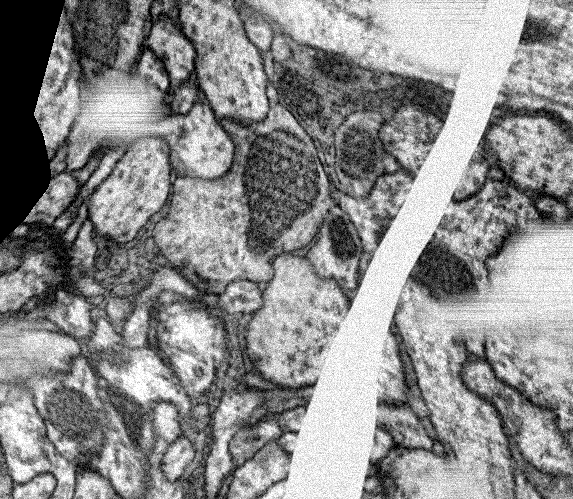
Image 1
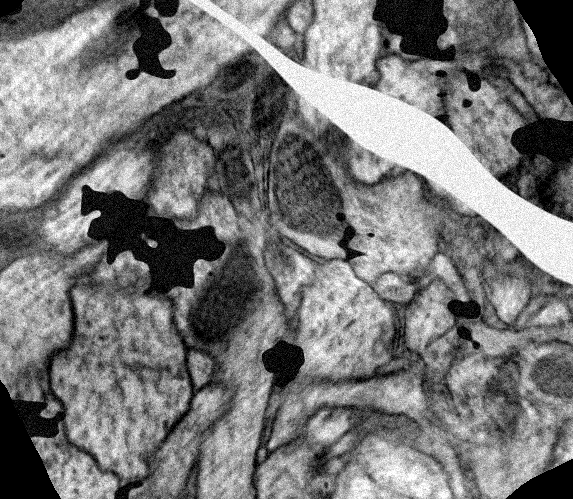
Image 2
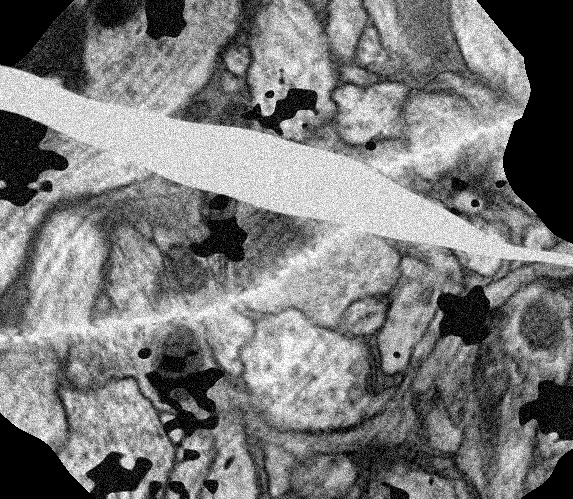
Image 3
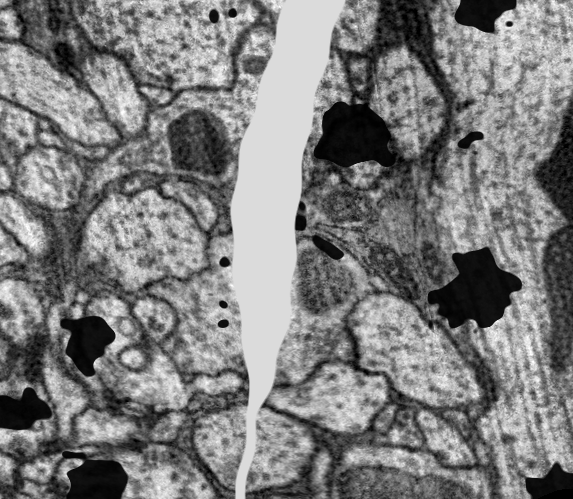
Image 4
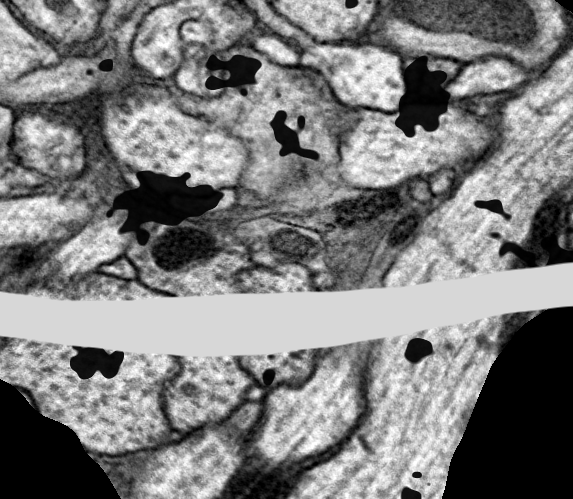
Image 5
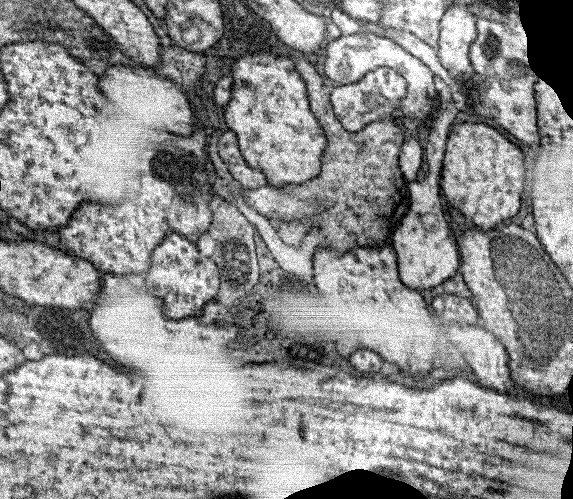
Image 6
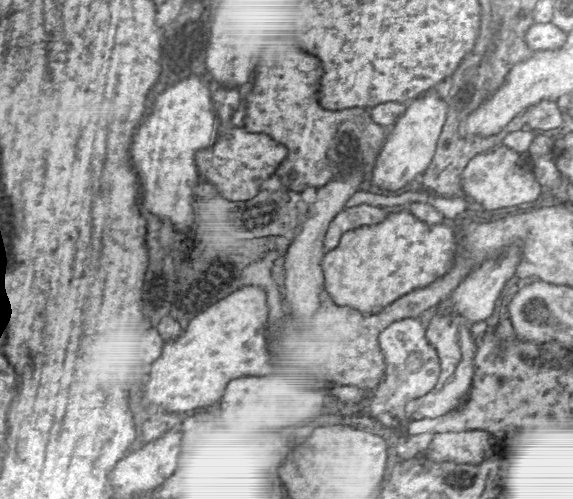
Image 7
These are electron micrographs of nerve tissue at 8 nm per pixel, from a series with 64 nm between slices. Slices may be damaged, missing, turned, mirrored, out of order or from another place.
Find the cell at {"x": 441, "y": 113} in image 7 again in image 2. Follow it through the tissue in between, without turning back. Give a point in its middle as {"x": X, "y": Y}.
{"x": 174, "y": 463}

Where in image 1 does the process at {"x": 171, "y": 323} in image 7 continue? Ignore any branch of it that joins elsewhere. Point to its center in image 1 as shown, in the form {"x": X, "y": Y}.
{"x": 280, "y": 51}

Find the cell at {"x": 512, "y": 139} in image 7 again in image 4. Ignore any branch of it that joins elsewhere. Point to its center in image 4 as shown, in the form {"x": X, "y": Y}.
{"x": 46, "y": 138}

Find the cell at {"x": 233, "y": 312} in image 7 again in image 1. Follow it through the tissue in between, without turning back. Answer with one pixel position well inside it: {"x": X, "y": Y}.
{"x": 231, "y": 75}

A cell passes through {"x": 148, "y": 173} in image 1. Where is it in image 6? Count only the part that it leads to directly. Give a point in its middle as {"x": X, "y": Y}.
{"x": 483, "y": 172}

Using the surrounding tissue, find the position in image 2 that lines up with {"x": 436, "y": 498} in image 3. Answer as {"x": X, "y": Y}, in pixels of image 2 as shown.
{"x": 427, "y": 480}

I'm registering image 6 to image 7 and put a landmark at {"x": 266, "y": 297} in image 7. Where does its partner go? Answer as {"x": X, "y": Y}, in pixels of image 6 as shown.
{"x": 315, "y": 243}

